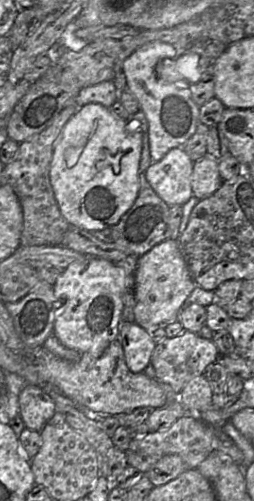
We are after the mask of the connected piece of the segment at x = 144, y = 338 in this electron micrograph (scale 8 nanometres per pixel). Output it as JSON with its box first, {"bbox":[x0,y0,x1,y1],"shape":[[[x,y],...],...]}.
{"bbox":[117,322,155,373],"shape":[[[122,322],[117,340],[120,342],[126,365],[132,373],[143,373],[150,364],[155,346],[152,332],[135,322]]]}

